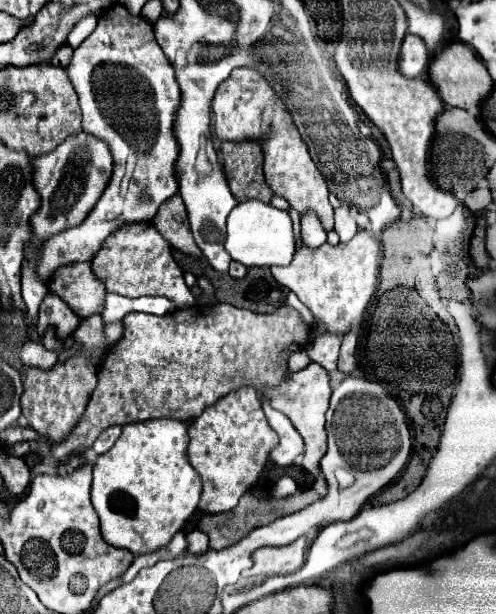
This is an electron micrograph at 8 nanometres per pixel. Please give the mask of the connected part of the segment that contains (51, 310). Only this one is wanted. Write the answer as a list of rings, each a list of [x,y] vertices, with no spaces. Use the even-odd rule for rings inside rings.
[[[48,293],[40,305],[36,331],[40,337],[44,337],[44,333],[48,329],[54,329],[56,339],[64,341],[66,337],[72,335],[72,331],[78,327],[78,323],[80,323],[80,319],[72,313],[72,309],[60,297]]]

